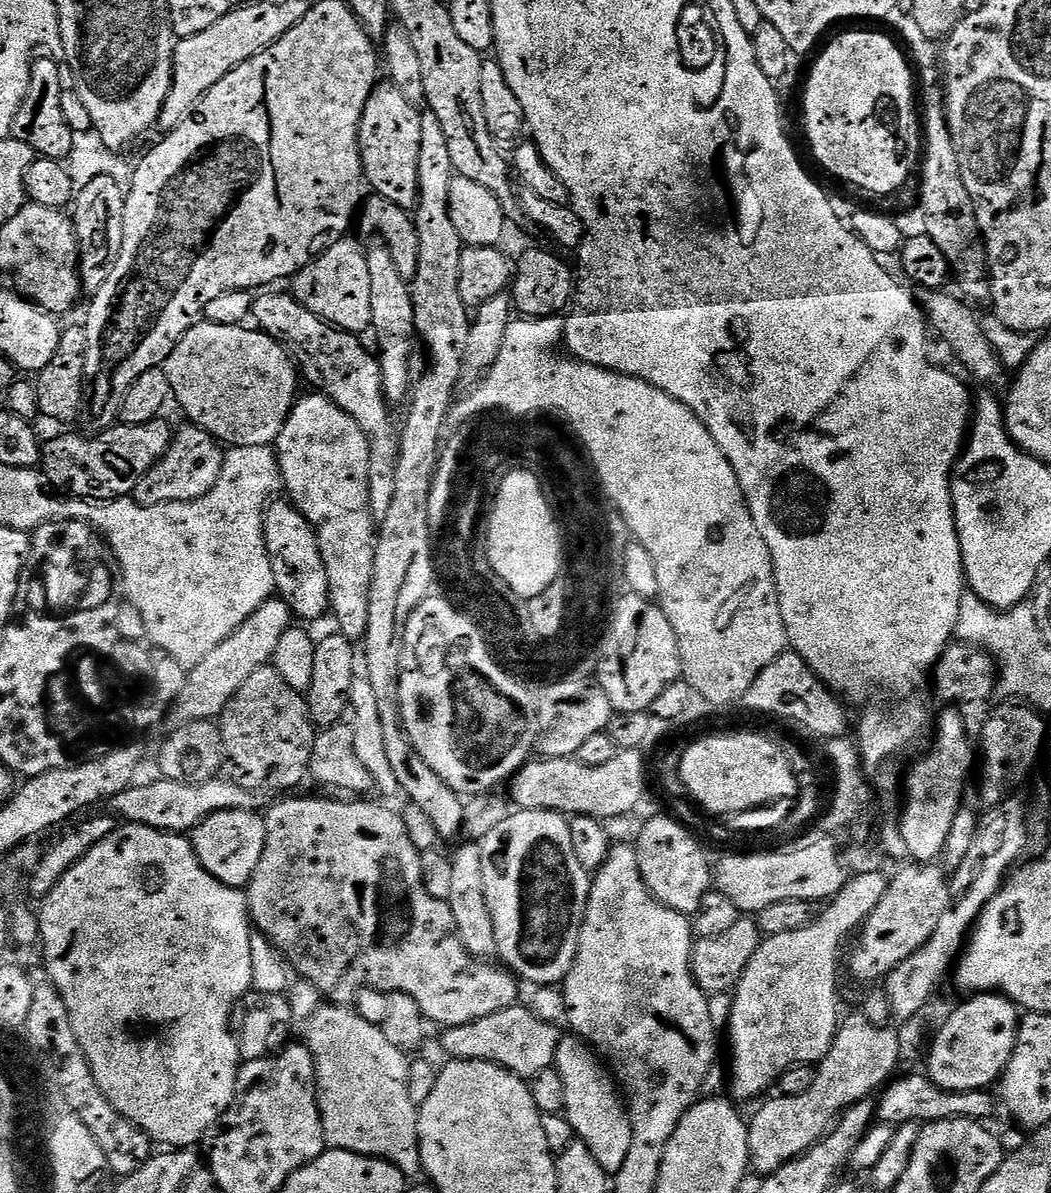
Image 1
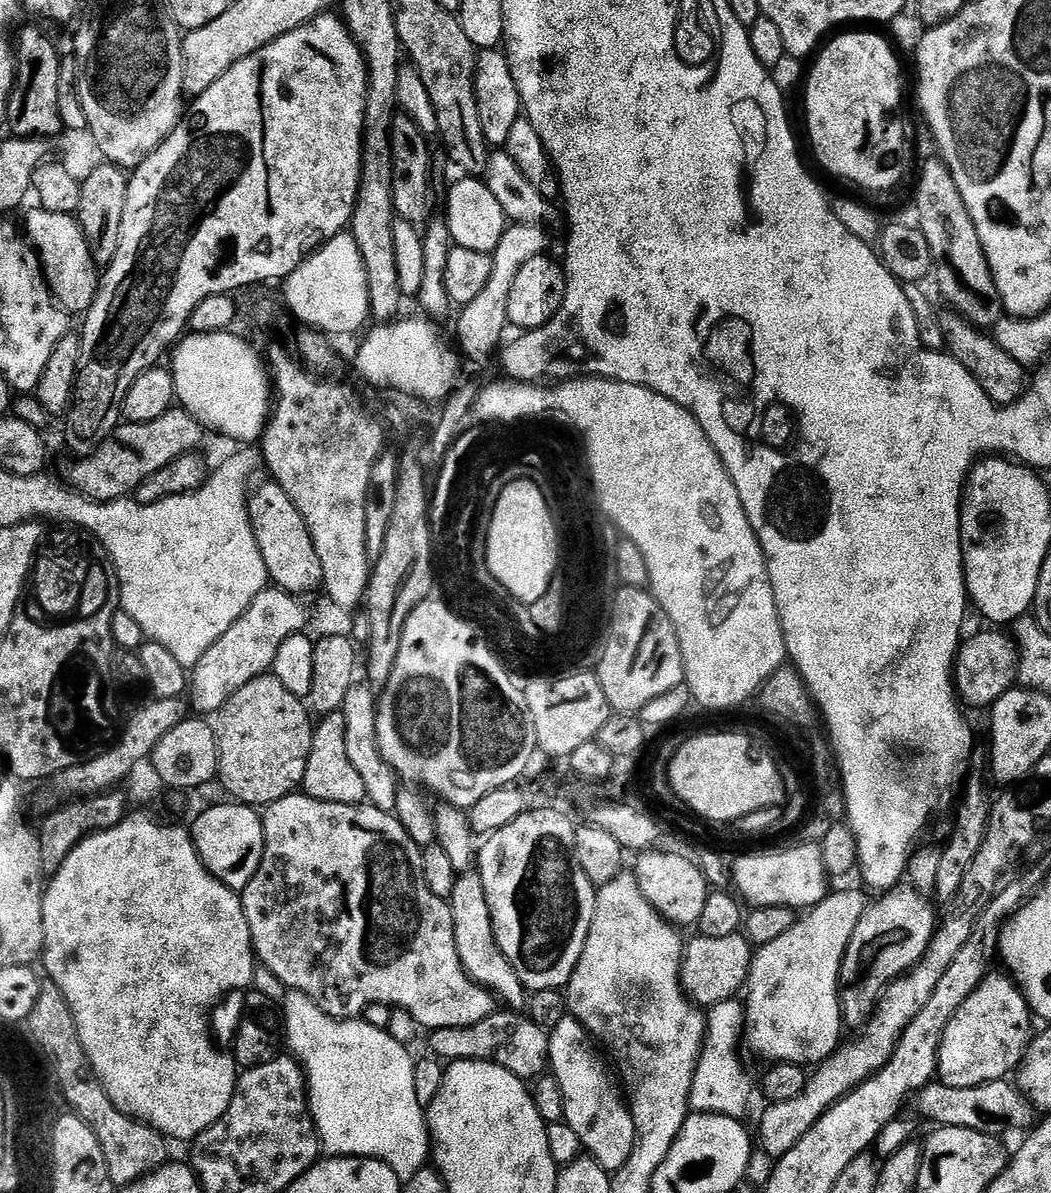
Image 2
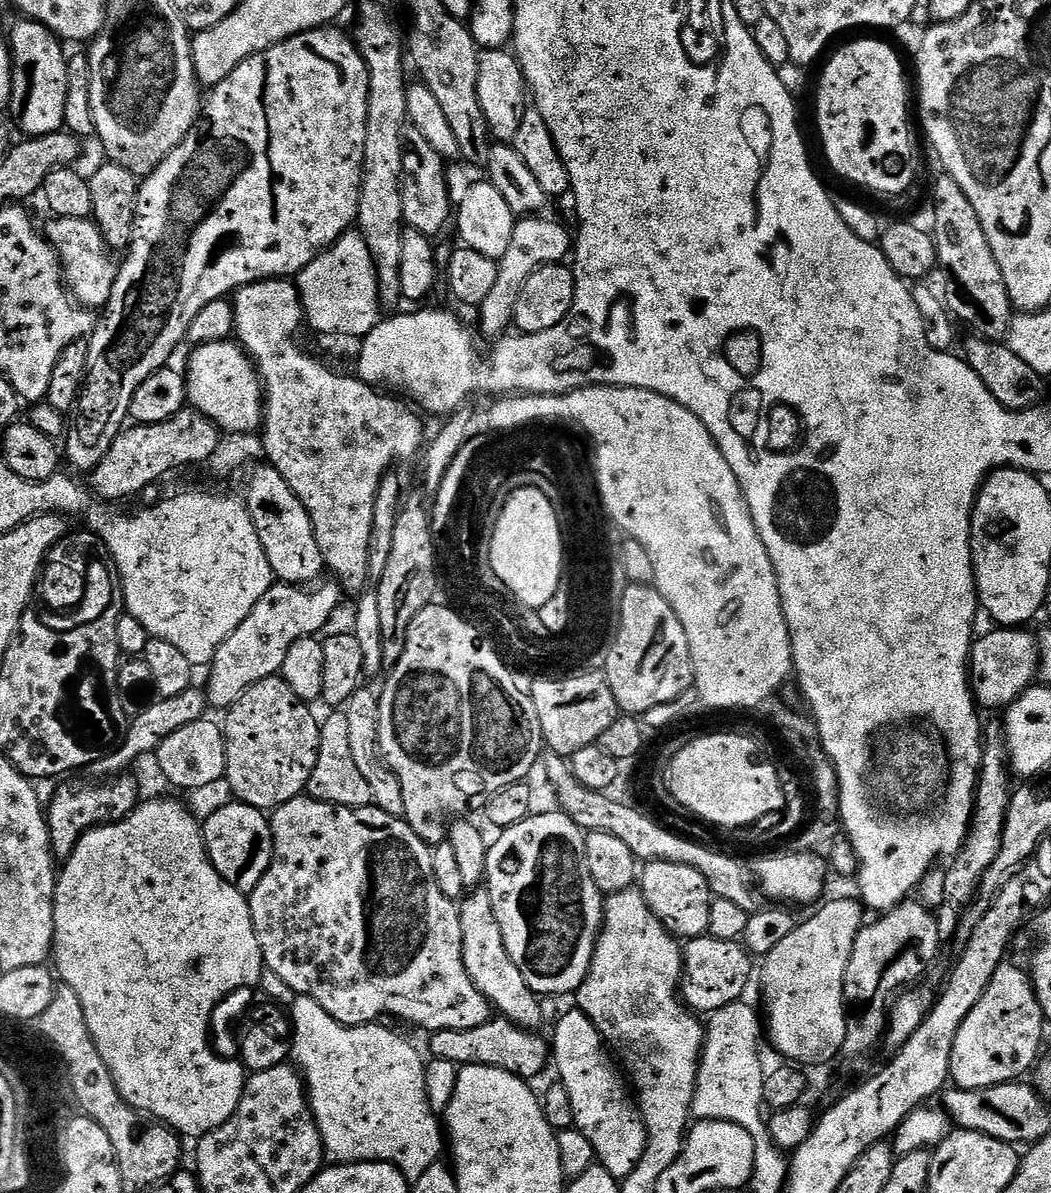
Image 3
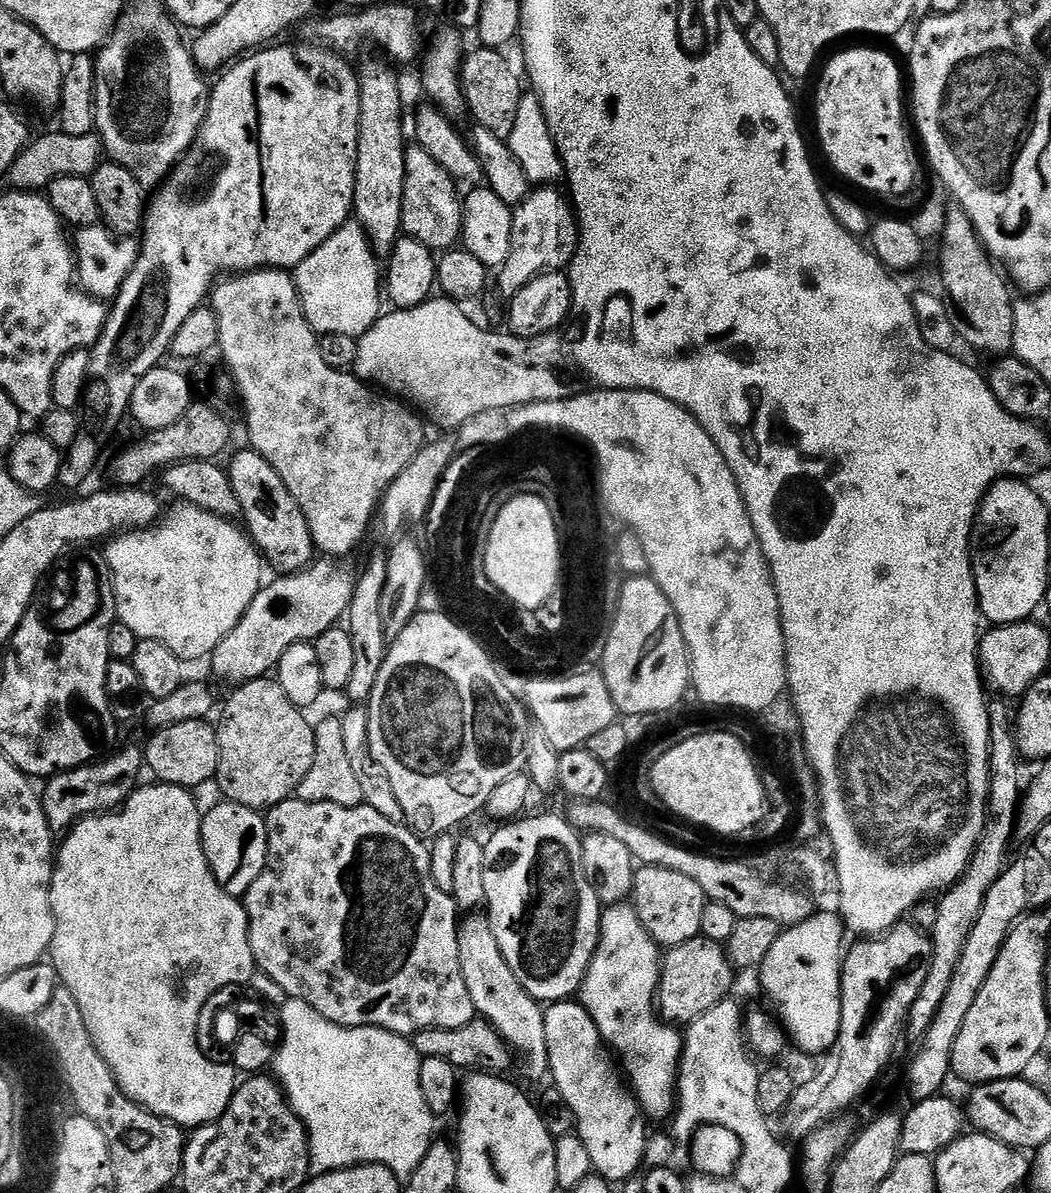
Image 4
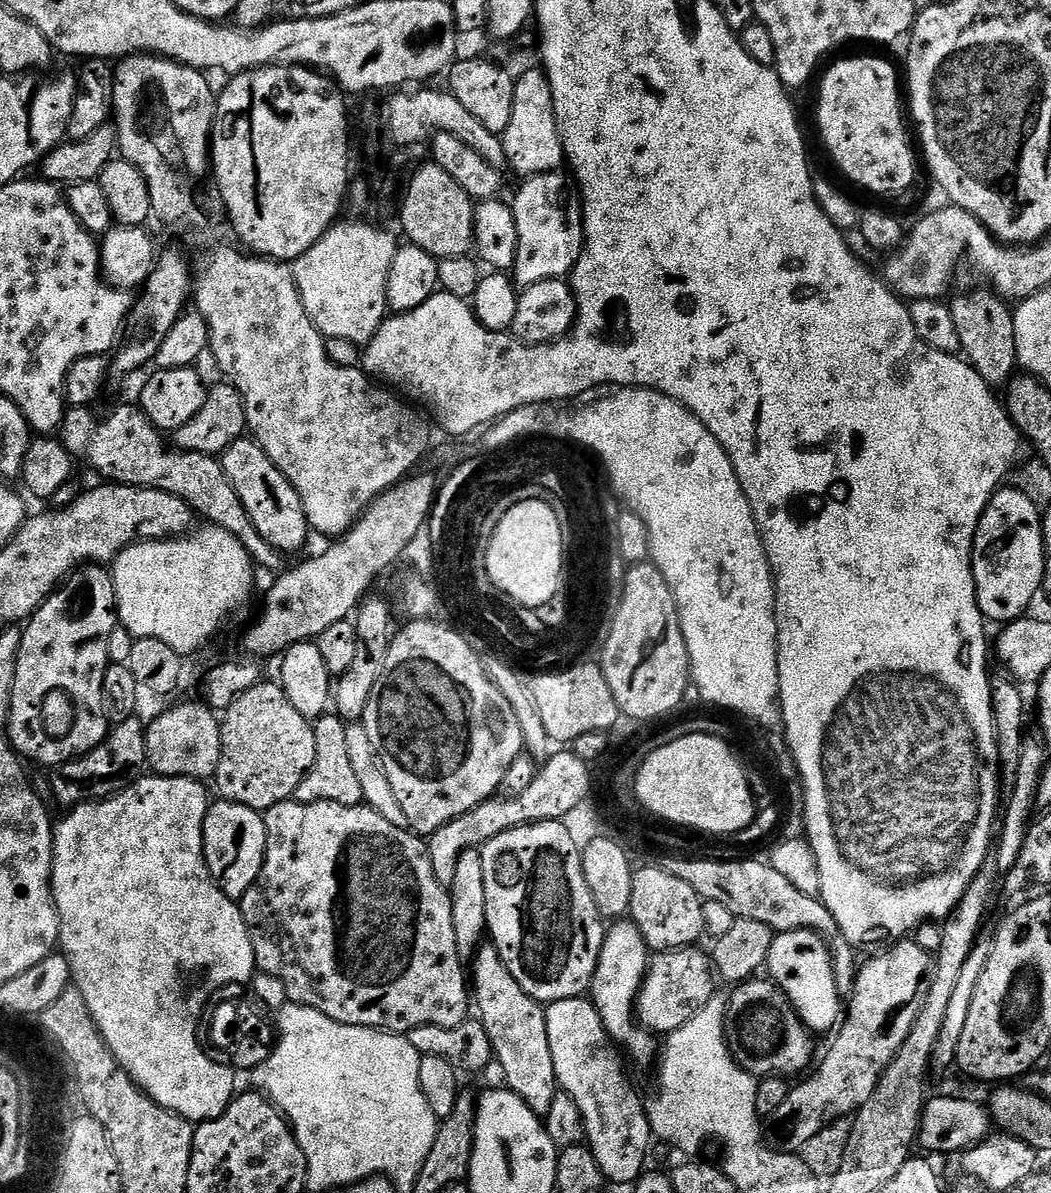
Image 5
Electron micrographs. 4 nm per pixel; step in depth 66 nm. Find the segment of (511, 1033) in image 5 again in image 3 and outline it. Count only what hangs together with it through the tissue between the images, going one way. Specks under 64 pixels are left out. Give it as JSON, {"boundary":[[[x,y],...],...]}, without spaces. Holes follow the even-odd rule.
{"boundary":[[[480,886],[469,891],[459,901],[460,909],[460,953],[464,959],[464,969],[472,980],[477,992],[496,1008],[501,1017],[511,1024],[529,1030],[539,1029],[544,1020],[544,1012],[540,1009],[541,997],[526,986],[526,978],[522,978],[522,970],[514,966],[510,954],[506,954],[506,946],[502,942],[502,930],[498,930],[498,918],[494,918],[494,906],[490,902],[487,887]]]}

